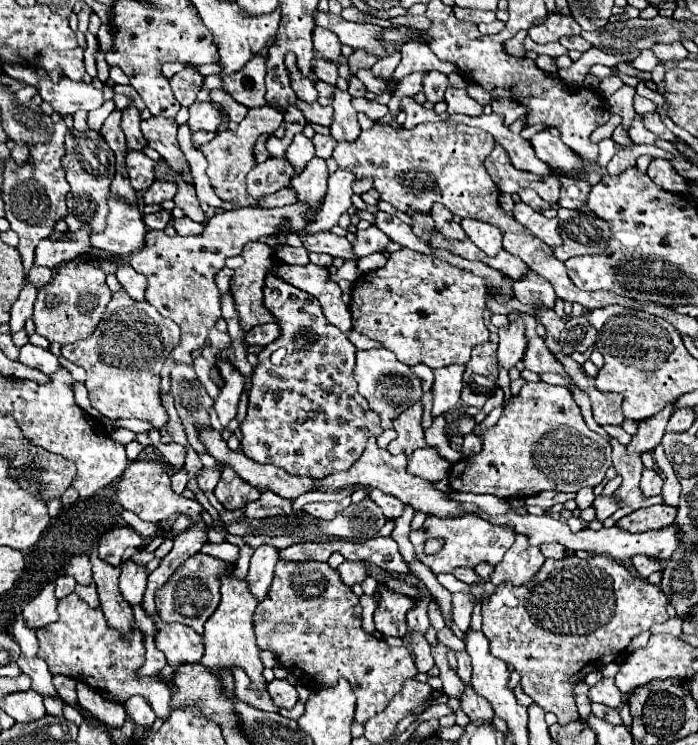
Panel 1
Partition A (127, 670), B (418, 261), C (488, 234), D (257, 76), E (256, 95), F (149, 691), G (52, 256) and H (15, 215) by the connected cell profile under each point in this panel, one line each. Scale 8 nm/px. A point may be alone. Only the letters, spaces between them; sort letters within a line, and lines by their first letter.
A F
B
C
D E
G
H

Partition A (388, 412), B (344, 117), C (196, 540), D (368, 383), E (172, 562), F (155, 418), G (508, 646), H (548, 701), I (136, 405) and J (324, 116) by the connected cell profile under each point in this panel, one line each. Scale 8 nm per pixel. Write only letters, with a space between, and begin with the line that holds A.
A D
B
C E
F I
G H
J

